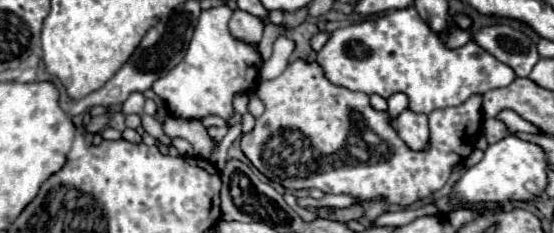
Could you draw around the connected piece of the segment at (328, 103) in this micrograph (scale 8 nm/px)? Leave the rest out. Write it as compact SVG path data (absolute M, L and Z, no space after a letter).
M295 60L281 76L261 82L257 96L261 98L265 112L257 120L255 128L241 138L241 150L251 160L251 164L269 180L279 182L289 190L319 188L325 194L349 194L361 202L383 198L387 204L411 206L413 202L443 188L453 166L457 166L467 158L469 152L473 152L483 124L481 96L473 94L461 106L433 110L429 114L429 148L411 150L397 136L389 122L389 114L375 110L369 104L367 94L331 84L323 68L317 62L307 60Z

